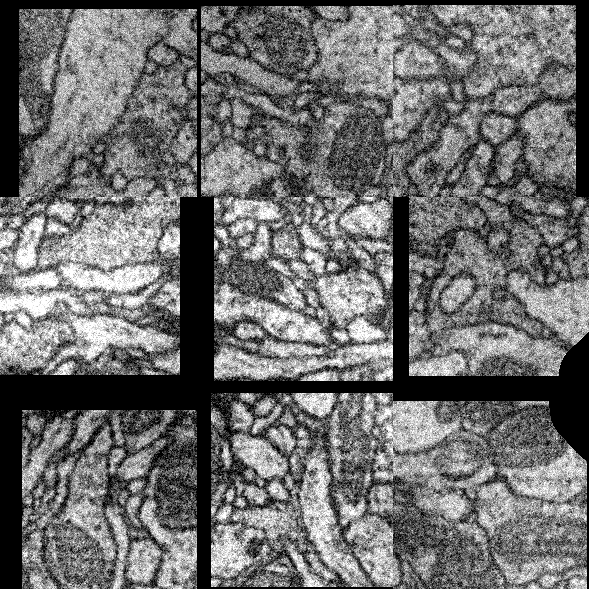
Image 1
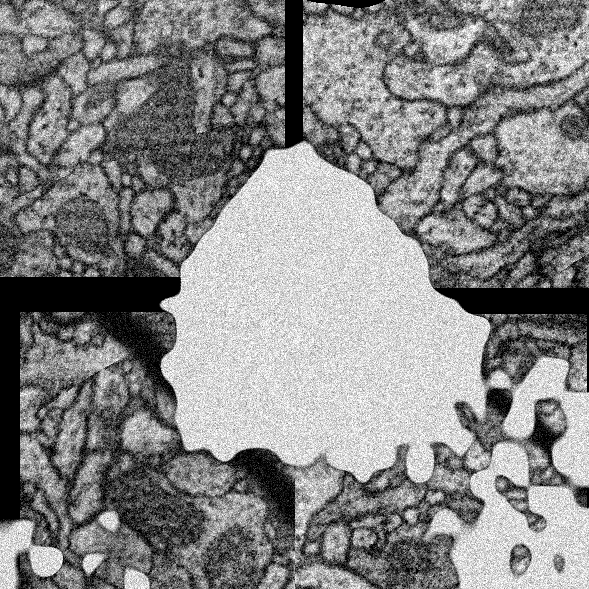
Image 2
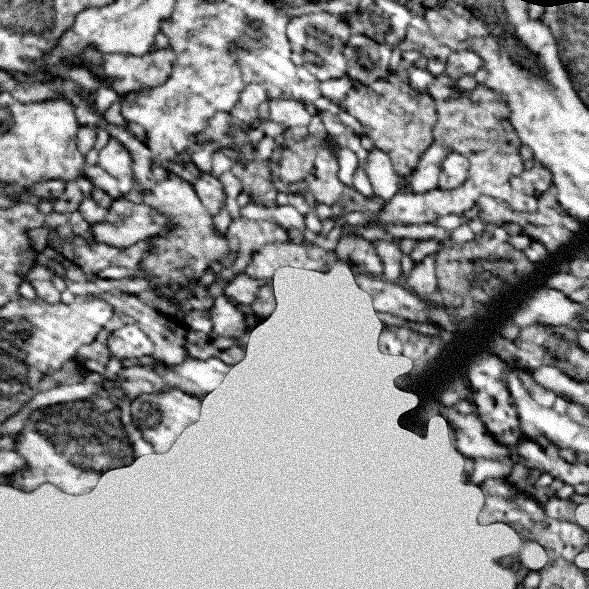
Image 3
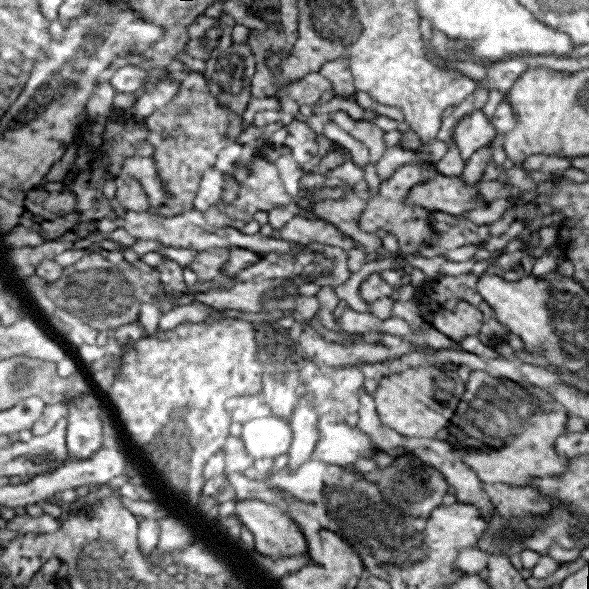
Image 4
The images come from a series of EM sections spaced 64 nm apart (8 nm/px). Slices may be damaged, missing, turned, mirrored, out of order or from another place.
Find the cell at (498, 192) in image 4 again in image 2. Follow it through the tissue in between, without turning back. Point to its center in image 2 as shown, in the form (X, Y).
(487, 216)

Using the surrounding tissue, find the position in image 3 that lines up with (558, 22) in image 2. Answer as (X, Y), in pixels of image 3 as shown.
(16, 16)

